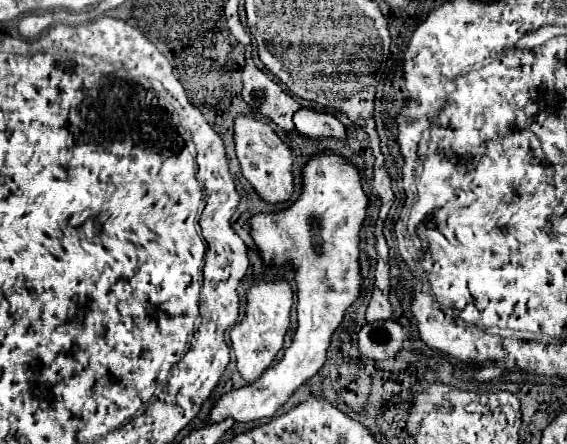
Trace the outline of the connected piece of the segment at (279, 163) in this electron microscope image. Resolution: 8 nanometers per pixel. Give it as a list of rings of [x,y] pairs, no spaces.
[[[240,115],[236,117],[234,127],[236,155],[242,167],[242,175],[250,181],[254,191],[266,203],[286,203],[294,193],[294,177],[292,177],[292,151],[288,145],[272,131],[270,125],[260,121],[256,115]]]

